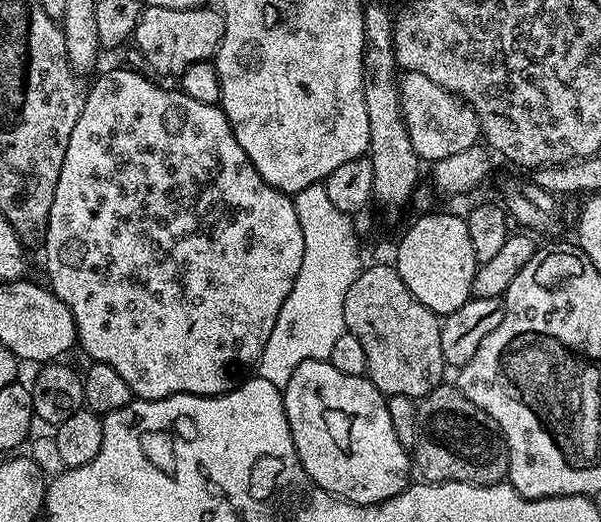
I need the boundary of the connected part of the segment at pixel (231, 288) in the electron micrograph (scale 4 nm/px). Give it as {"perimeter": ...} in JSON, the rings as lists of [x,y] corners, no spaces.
{"perimeter":[[[112,68],[109,72],[104,72],[96,81],[93,82],[92,88],[87,89],[86,99],[82,106],[82,114],[78,114],[78,122],[74,126],[74,134],[70,134],[70,146],[66,146],[66,158],[62,162],[62,174],[58,178],[58,190],[54,190],[54,206],[50,206],[50,222],[46,230],[46,238],[42,245],[44,251],[44,260],[48,263],[48,280],[53,294],[74,314],[76,323],[76,338],[79,347],[84,347],[84,352],[89,357],[89,361],[106,366],[114,366],[122,378],[126,378],[126,384],[130,386],[133,397],[141,400],[161,400],[167,396],[177,396],[179,392],[189,392],[191,396],[218,396],[233,387],[237,379],[236,371],[243,364],[255,365],[259,361],[262,350],[270,338],[270,330],[274,330],[274,322],[278,318],[278,310],[282,310],[282,302],[290,294],[294,286],[294,278],[302,266],[302,254],[304,253],[304,243],[302,242],[302,226],[298,226],[298,214],[296,213],[295,199],[289,193],[279,192],[274,186],[270,186],[254,170],[250,158],[246,158],[246,150],[238,146],[238,138],[234,138],[230,122],[226,114],[215,104],[206,102],[194,102],[185,92],[163,88],[160,84],[155,84],[152,80],[147,80],[140,72],[131,72],[128,68]]]}

